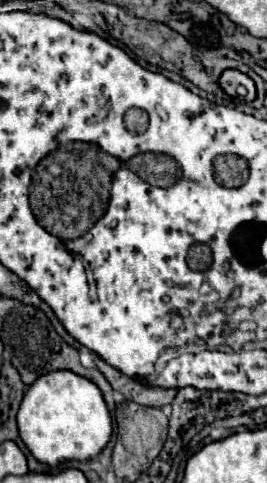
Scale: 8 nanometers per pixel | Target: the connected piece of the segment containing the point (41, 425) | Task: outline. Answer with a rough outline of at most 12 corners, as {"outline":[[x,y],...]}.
{"outline":[[46,373],[18,413],[36,461],[90,461],[110,441],[100,389]]}

